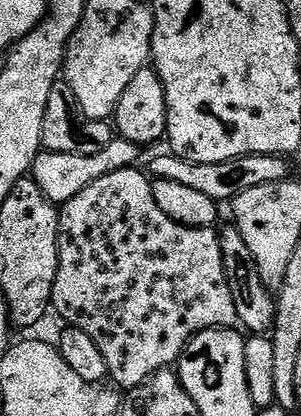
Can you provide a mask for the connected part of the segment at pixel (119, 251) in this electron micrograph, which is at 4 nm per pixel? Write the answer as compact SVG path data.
M134 167L131 169L111 171L107 175L103 175L103 179L95 179L95 183L91 183L91 187L83 187L83 191L79 191L79 195L75 195L75 199L64 202L64 204L60 206L61 226L59 227L59 247L57 248L59 251L59 267L57 268L57 274L55 275L55 287L53 288L53 299L51 302L55 313L57 309L58 315L65 320L64 324L66 326L78 329L79 331L84 331L86 335L91 335L91 339L95 339L95 347L99 347L99 351L103 354L103 360L107 362L107 371L109 372L108 380L121 391L133 389L136 385L141 385L143 382L149 380L149 378L154 377L159 371L176 366L177 362L181 360L181 353L188 347L189 340L191 340L196 333L202 333L208 329L232 329L238 324L237 312L235 311L235 299L231 295L231 287L227 283L227 271L223 265L223 247L221 246L218 230L213 227L196 229L195 227L187 227L186 225L175 223L175 219L167 219L167 215L163 215L162 209L159 208L159 203L155 203L153 181L150 180L144 172L141 174L139 170L140 168Z

